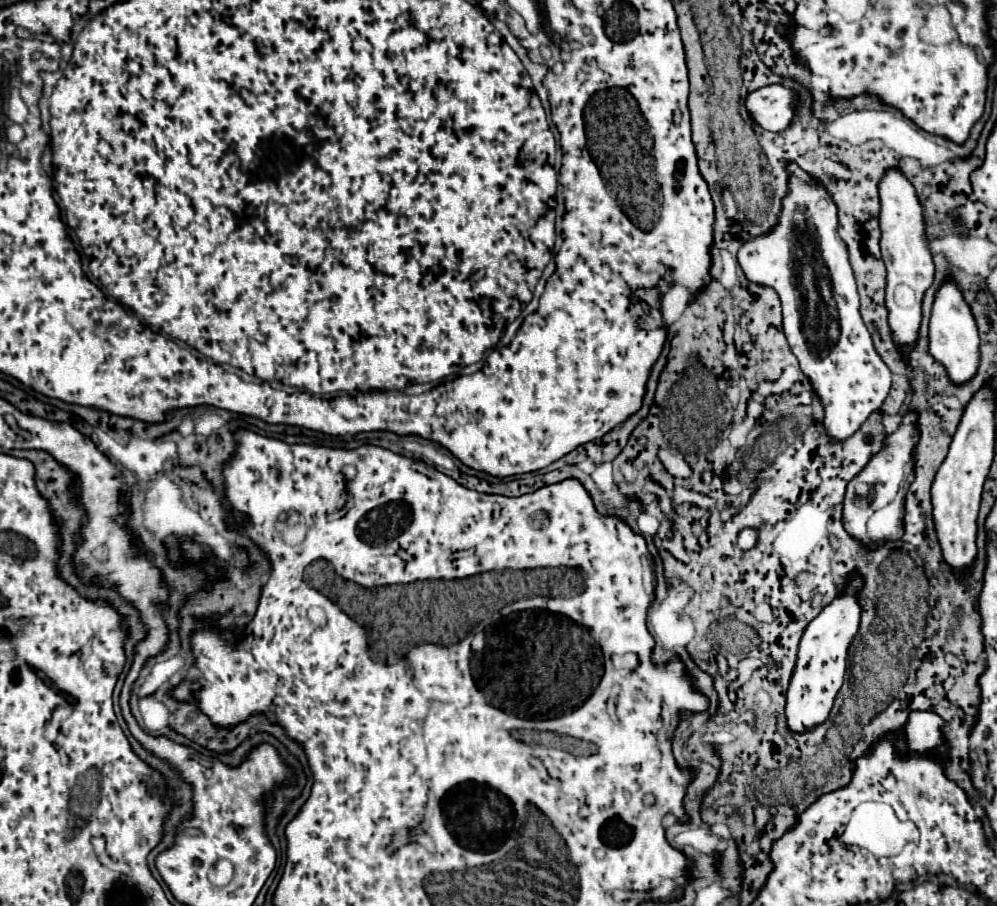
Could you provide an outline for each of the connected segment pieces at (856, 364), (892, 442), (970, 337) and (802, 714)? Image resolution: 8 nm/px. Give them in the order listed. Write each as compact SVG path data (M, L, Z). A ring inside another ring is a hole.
M788 161L786 171L788 193L782 199L778 223L770 231L746 241L738 251L738 263L748 281L770 287L778 293L778 299L782 303L782 327L786 339L792 347L792 353L800 361L802 373L812 381L814 391L824 403L824 427L828 435L840 441L848 439L848 435L858 431L858 427L868 419L868 415L884 403L890 391L892 373L874 351L870 331L860 317L856 281L848 259L848 247L838 235L838 207L832 201L832 195L816 177L806 173L798 163Z
M902 413L900 427L886 437L884 451L876 455L876 459L870 459L870 463L848 483L846 497L844 497L844 527L850 535L856 535L856 539L868 541L866 537L866 523L870 515L874 515L878 509L886 507L890 501L894 501L898 495L904 497L908 491L908 485L914 479L914 463L912 463L912 443L916 443L916 415Z
M950 275L942 281L942 285L936 291L934 305L932 305L928 339L930 339L930 343L928 343L930 355L946 367L948 377L954 383L964 383L976 373L978 361L980 361L980 353L978 353L980 339L978 339L976 321L974 321L970 305L966 303L966 299L962 295L962 289L958 287L958 283Z
M852 573L846 591L840 597L836 597L828 607L824 607L820 615L808 623L802 635L796 667L788 689L788 703L786 703L788 727L792 731L800 733L800 731L806 731L808 727L816 727L824 723L824 719L828 717L828 711L832 709L834 697L842 687L848 647L860 623L860 605L856 601L856 593L860 591L860 587L862 587L862 579Z

